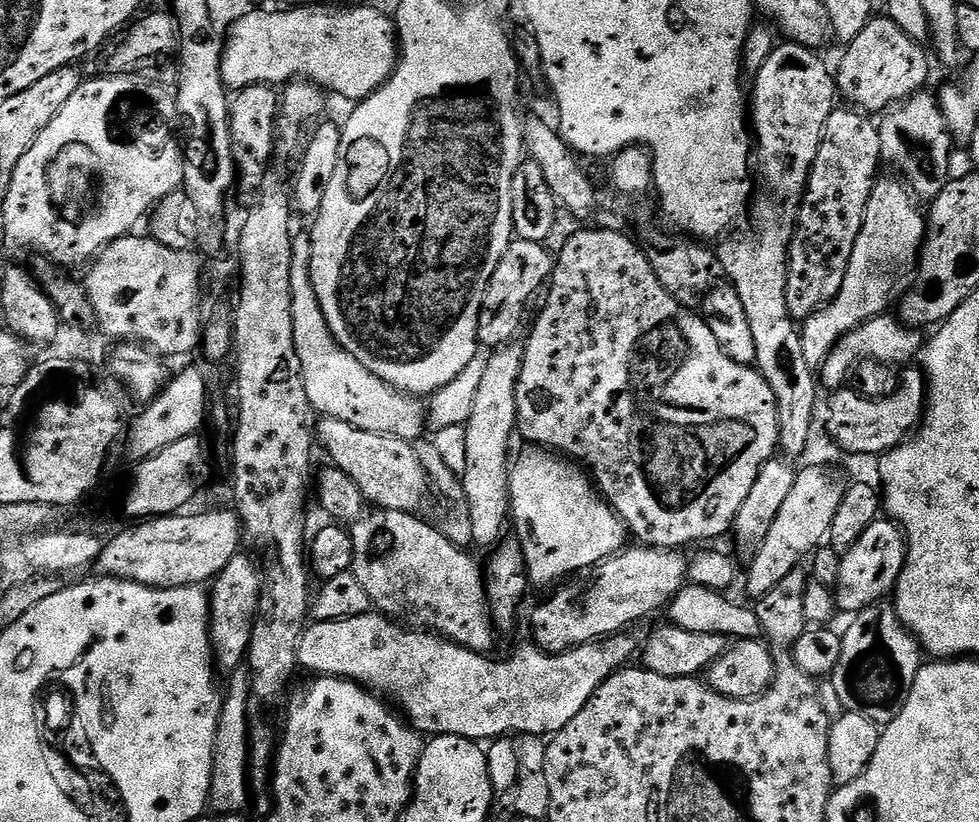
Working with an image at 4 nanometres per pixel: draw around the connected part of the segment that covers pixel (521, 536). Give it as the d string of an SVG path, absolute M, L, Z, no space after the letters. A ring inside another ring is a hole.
M527 445L513 461L510 471L510 494L512 495L511 523L515 535L524 551L524 561L528 567L528 579L533 585L552 584L571 572L583 568L595 569L609 556L616 555L625 547L626 529L624 521L616 515L611 504L600 495L589 473L579 463L565 458L539 445Z

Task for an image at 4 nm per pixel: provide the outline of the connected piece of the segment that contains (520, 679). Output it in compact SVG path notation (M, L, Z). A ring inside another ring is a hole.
M369 610L361 616L309 623L298 642L296 663L303 671L305 668L308 672L316 672L312 674L317 677L337 676L339 680L353 680L369 692L387 698L417 732L429 737L454 734L477 742L492 742L518 732L548 738L561 732L570 718L594 698L598 686L625 667L635 652L637 655L638 640L636 644L635 638L628 635L609 636L603 642L583 644L559 654L543 652L535 643L527 642L503 664L500 660L491 660L491 655L466 650L435 632L409 628Z

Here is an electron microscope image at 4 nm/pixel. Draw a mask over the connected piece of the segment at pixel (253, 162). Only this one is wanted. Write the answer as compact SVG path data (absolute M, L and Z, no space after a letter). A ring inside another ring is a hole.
M251 84L249 88L241 88L235 93L228 114L232 135L232 158L236 161L239 179L244 179L244 184L248 188L255 189L263 185L266 179L268 159L273 159L274 156L277 119L278 92L275 87Z

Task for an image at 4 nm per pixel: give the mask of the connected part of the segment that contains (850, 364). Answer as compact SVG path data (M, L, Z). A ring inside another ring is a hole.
M885 314L868 320L860 327L855 328L849 336L844 336L834 346L831 354L824 359L818 369L818 380L821 385L829 388L829 393L835 394L845 387L844 384L855 373L857 367L868 360L876 360L878 363L891 364L893 366L908 366L912 360L921 355L926 340L920 337L917 329L901 322L895 315Z

